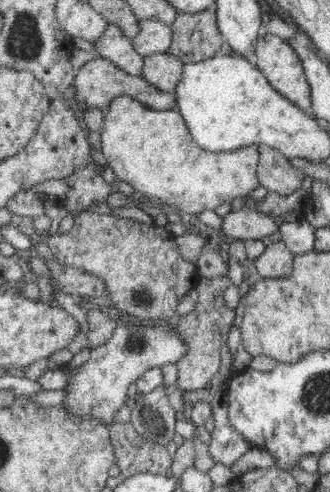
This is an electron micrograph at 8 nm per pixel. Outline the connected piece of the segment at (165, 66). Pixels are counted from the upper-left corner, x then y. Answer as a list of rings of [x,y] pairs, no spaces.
[[[156,53],[144,57],[144,68],[140,78],[146,79],[150,85],[162,93],[174,93],[182,76],[182,61],[169,53]]]

